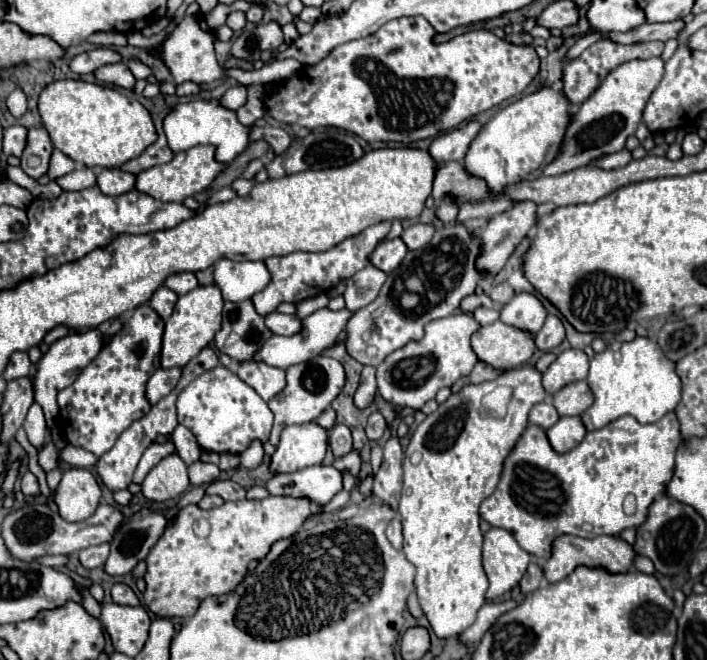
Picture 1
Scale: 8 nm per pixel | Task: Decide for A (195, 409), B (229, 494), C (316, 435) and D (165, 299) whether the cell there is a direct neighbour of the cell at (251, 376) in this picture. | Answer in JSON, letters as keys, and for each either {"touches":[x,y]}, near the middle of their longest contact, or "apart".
{"A":{"touches":[249,386]},"B":"apart","C":"apart","D":"apart"}

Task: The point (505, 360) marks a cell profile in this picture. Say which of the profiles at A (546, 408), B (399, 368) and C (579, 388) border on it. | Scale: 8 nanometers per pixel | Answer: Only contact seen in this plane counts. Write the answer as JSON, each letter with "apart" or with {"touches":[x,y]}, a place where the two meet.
{"A":"apart","B":{"touches":[471,344]},"C":"apart"}

